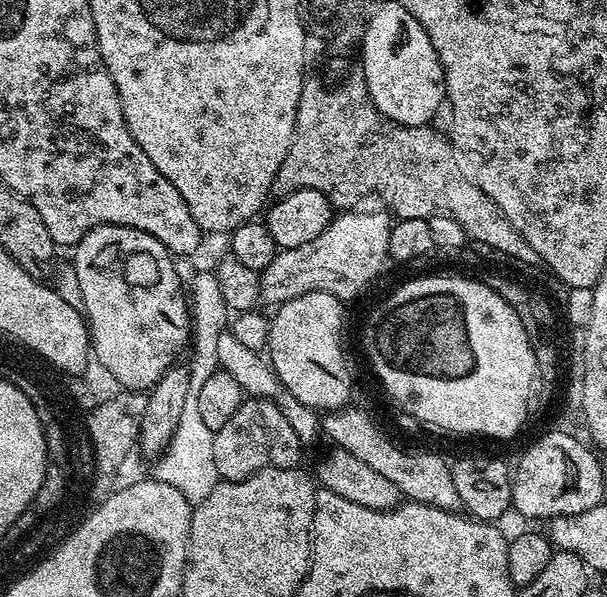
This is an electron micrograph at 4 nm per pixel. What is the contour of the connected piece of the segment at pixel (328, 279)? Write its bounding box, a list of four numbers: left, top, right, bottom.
[259,211,393,306]

